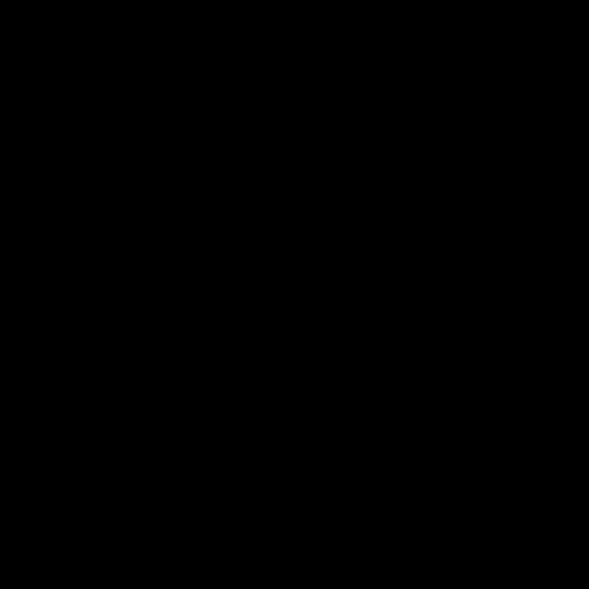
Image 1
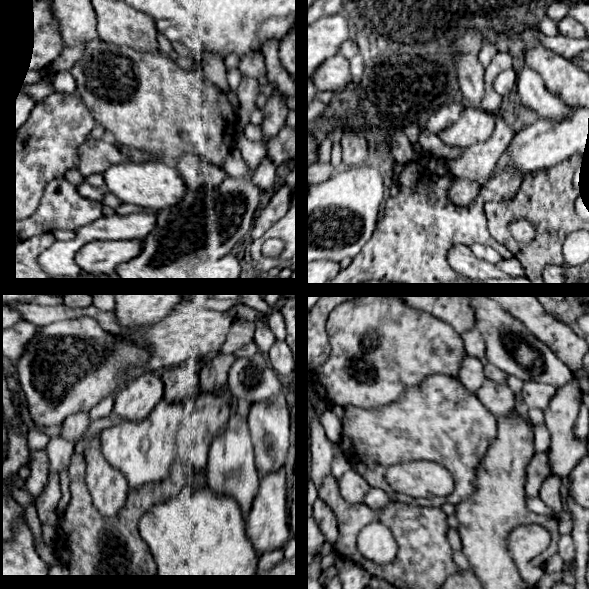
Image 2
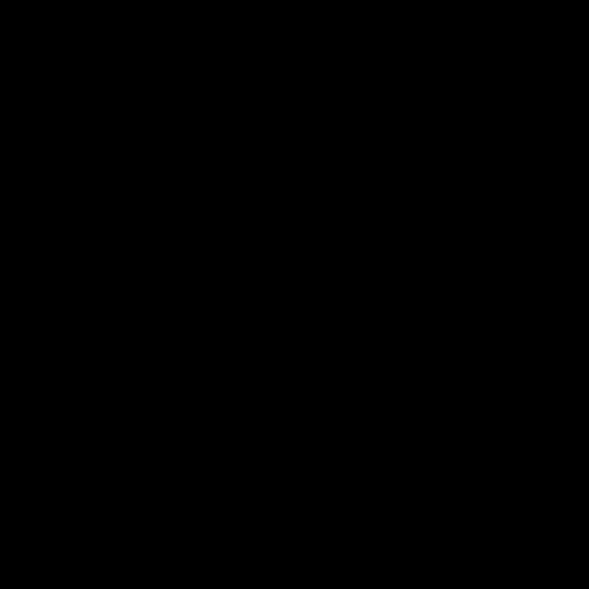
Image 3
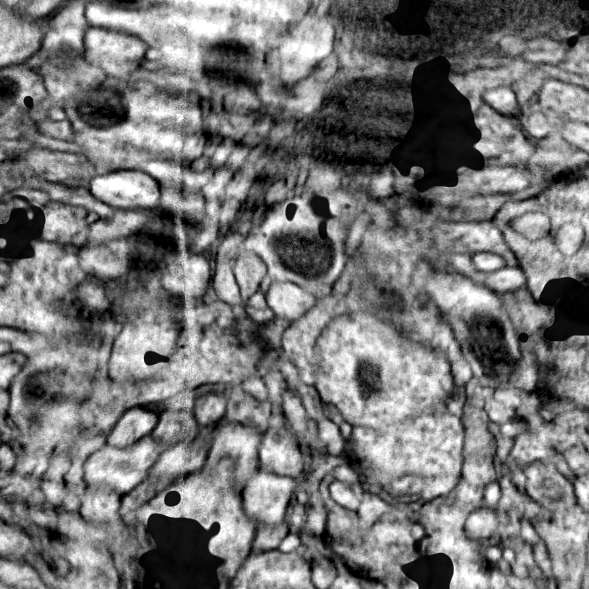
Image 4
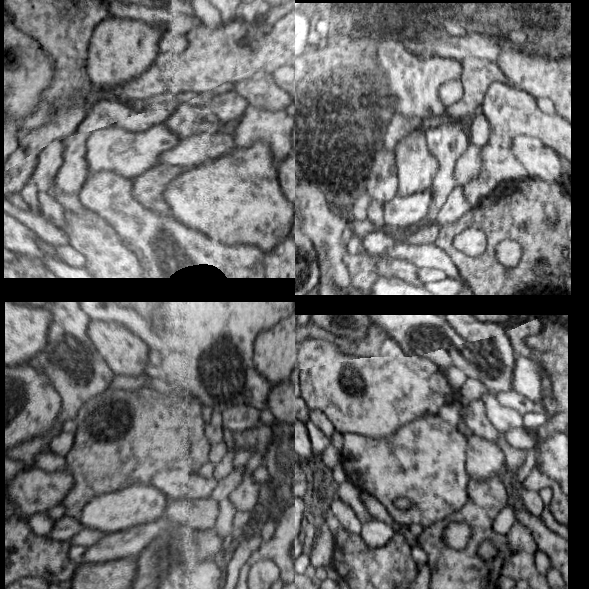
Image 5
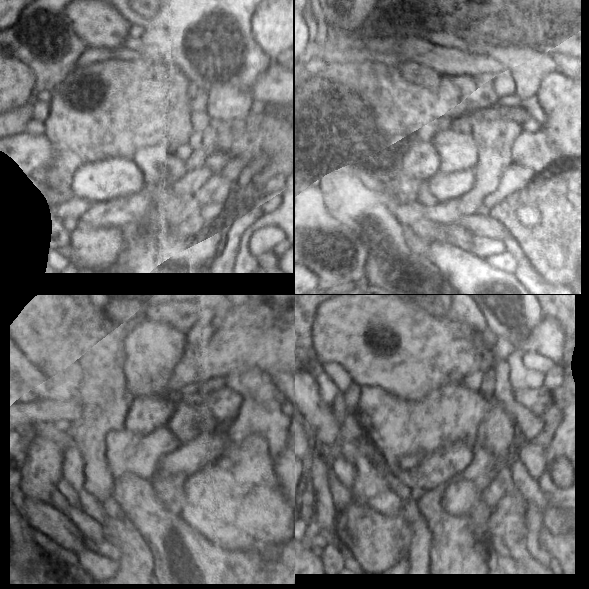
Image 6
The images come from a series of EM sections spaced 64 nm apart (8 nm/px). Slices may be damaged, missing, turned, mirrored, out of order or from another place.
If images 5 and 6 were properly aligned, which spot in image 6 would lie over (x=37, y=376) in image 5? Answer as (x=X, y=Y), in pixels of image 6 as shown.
(x=3, y=49)

